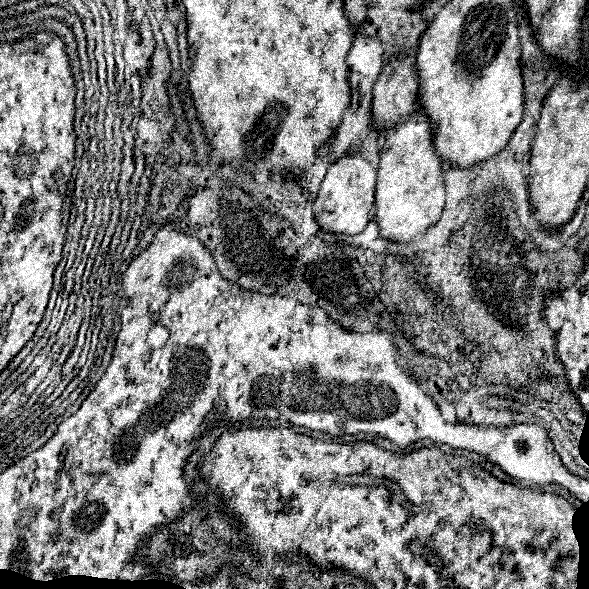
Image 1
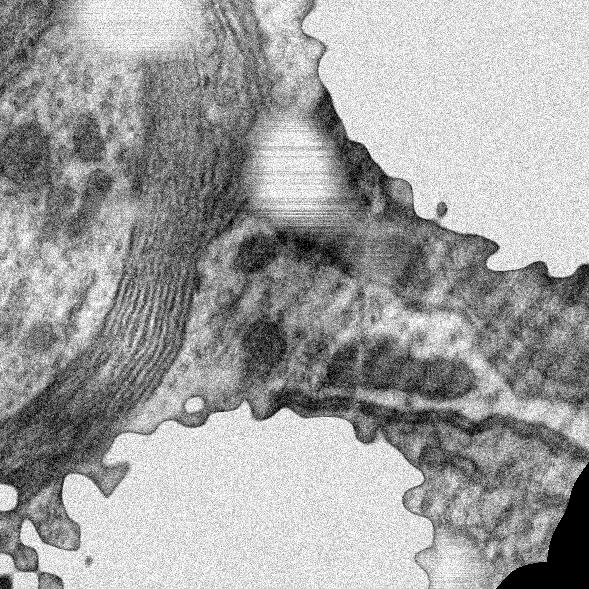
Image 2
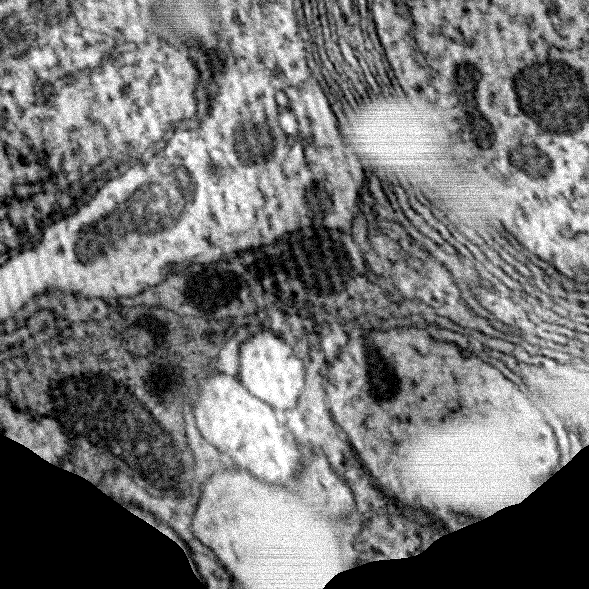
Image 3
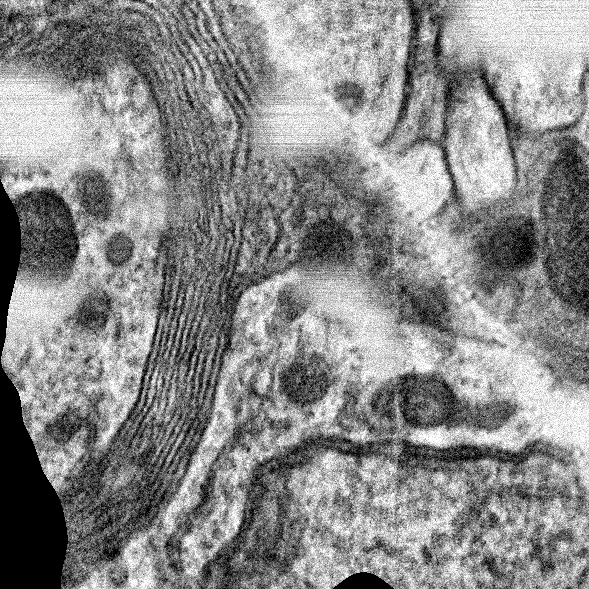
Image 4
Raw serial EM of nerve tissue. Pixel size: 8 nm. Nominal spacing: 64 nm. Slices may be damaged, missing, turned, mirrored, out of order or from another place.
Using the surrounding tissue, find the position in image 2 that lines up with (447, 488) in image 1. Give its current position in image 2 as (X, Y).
(522, 464)

